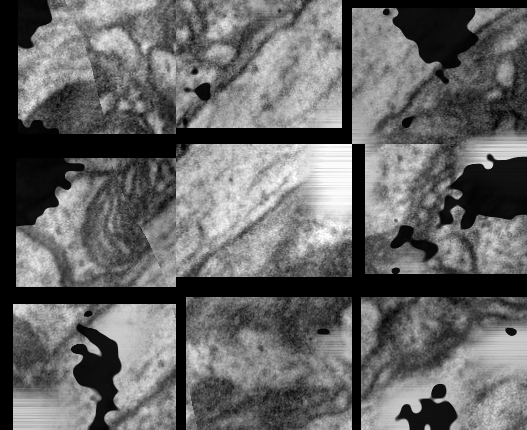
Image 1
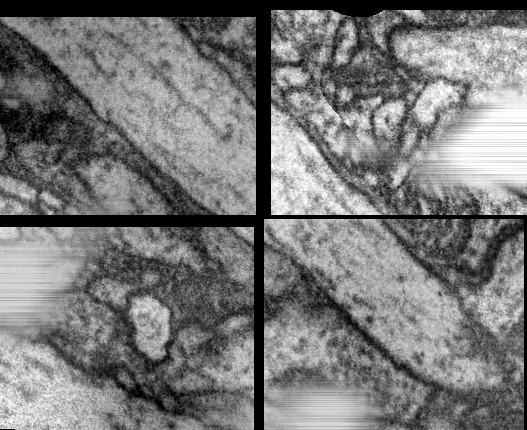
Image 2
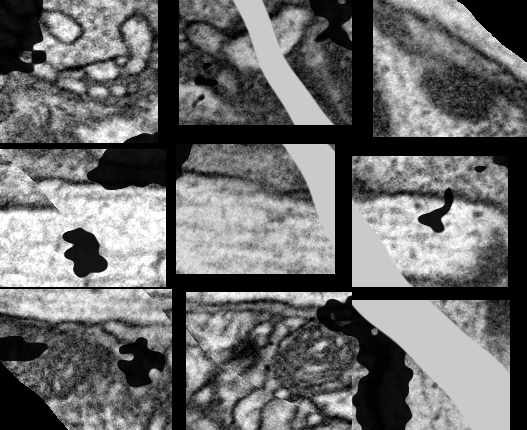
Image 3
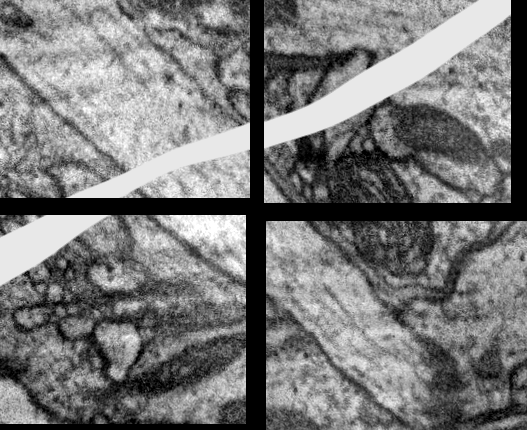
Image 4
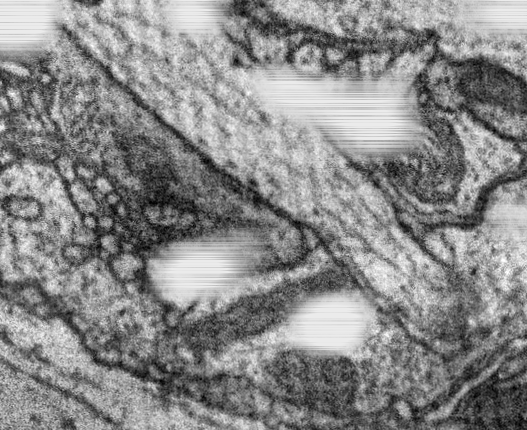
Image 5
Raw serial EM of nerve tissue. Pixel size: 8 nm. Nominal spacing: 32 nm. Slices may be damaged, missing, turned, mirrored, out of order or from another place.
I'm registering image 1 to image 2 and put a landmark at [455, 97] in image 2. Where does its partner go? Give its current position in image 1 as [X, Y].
[99, 45]

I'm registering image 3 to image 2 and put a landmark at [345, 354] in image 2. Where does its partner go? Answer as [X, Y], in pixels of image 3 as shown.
[425, 164]

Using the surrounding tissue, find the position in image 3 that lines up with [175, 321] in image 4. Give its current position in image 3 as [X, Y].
[277, 108]

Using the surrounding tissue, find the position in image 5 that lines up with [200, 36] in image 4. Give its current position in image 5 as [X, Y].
[271, 24]

